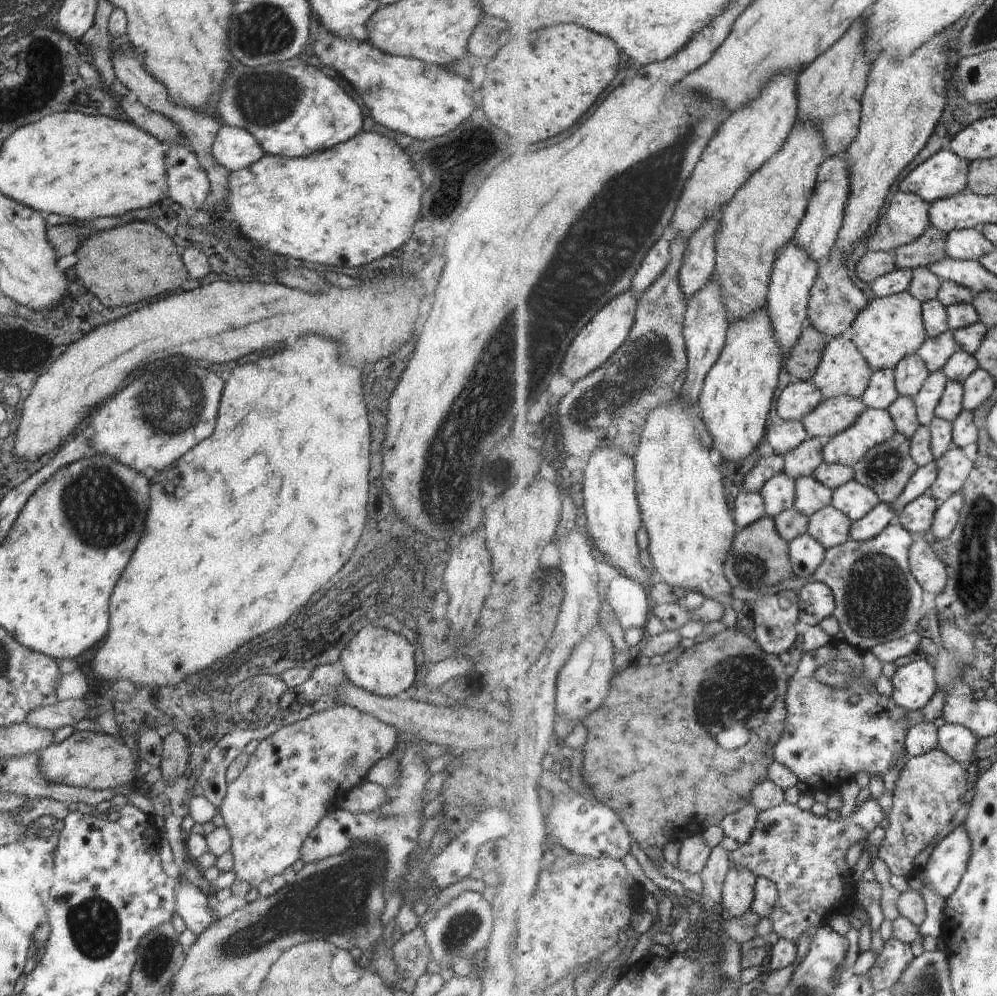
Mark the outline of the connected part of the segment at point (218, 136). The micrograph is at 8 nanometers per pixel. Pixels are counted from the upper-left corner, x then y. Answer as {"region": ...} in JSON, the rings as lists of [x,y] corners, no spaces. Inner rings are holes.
{"region":[[[224,122],[215,134],[212,152],[214,158],[229,171],[252,166],[265,155],[264,149],[250,132]]]}

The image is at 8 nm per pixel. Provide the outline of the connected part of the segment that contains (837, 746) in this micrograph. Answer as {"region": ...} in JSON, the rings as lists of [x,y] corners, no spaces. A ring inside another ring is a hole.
{"region":[[[847,640],[833,641],[825,647],[803,654],[795,675],[791,677],[787,694],[787,726],[775,749],[775,760],[794,770],[809,790],[822,789],[832,794],[840,790],[844,782],[856,778],[860,772],[867,772],[870,776],[880,776],[883,779],[884,774],[888,774],[900,760],[907,763],[911,758],[907,751],[907,736],[911,729],[908,722],[909,710],[900,706],[893,698],[889,705],[886,704],[887,700],[878,687],[868,675],[864,676],[867,672],[865,655],[866,652]],[[838,659],[848,661],[855,668],[855,678],[847,689],[834,688],[819,678],[820,670]]]}

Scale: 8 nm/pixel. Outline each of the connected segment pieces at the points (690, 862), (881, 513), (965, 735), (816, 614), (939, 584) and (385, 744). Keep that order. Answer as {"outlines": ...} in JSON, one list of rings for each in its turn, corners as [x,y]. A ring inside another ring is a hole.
{"outlines":[[[[692,835],[686,841],[683,841],[678,867],[684,872],[700,876],[706,868],[712,853],[713,848],[708,846],[704,836]]],[[[890,503],[878,505],[872,513],[861,521],[854,521],[852,540],[869,541],[879,537],[899,514],[900,510]]],[[[946,722],[939,735],[940,748],[950,754],[952,758],[955,758],[966,767],[976,760],[981,739],[973,730],[958,723]]],[[[810,581],[800,591],[801,621],[810,626],[821,625],[837,612],[837,598],[829,584]]],[[[929,535],[924,540],[915,542],[910,554],[914,576],[921,582],[921,586],[924,588],[926,594],[932,596],[932,594],[944,592],[946,586],[948,586],[949,566],[940,558],[934,546],[932,546]]],[[[338,704],[330,707],[325,711],[308,715],[305,719],[290,723],[280,727],[274,734],[268,734],[264,739],[252,745],[250,749],[250,758],[246,768],[232,781],[227,783],[227,791],[223,798],[222,804],[218,808],[218,812],[224,818],[225,827],[229,830],[231,836],[231,852],[234,859],[233,870],[236,879],[248,882],[250,886],[257,887],[261,882],[268,880],[276,875],[282,875],[282,872],[289,866],[292,866],[300,859],[300,849],[306,837],[316,828],[321,818],[328,812],[328,807],[334,802],[338,802],[346,796],[356,785],[364,783],[364,776],[372,766],[374,766],[382,758],[390,756],[394,750],[397,741],[397,728],[378,720],[371,714],[359,711],[357,708]]]]}

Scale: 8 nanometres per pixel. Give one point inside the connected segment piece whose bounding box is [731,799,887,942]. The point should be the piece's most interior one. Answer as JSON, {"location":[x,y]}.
{"location":[805,854]}

